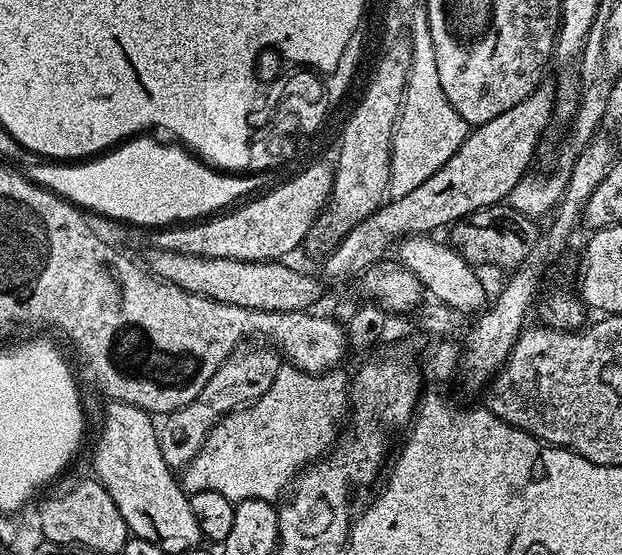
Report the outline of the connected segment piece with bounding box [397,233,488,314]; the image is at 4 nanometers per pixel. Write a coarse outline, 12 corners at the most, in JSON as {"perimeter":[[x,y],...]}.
{"perimeter":[[403,237],[399,263],[437,303],[483,311],[486,290],[449,243]]}

